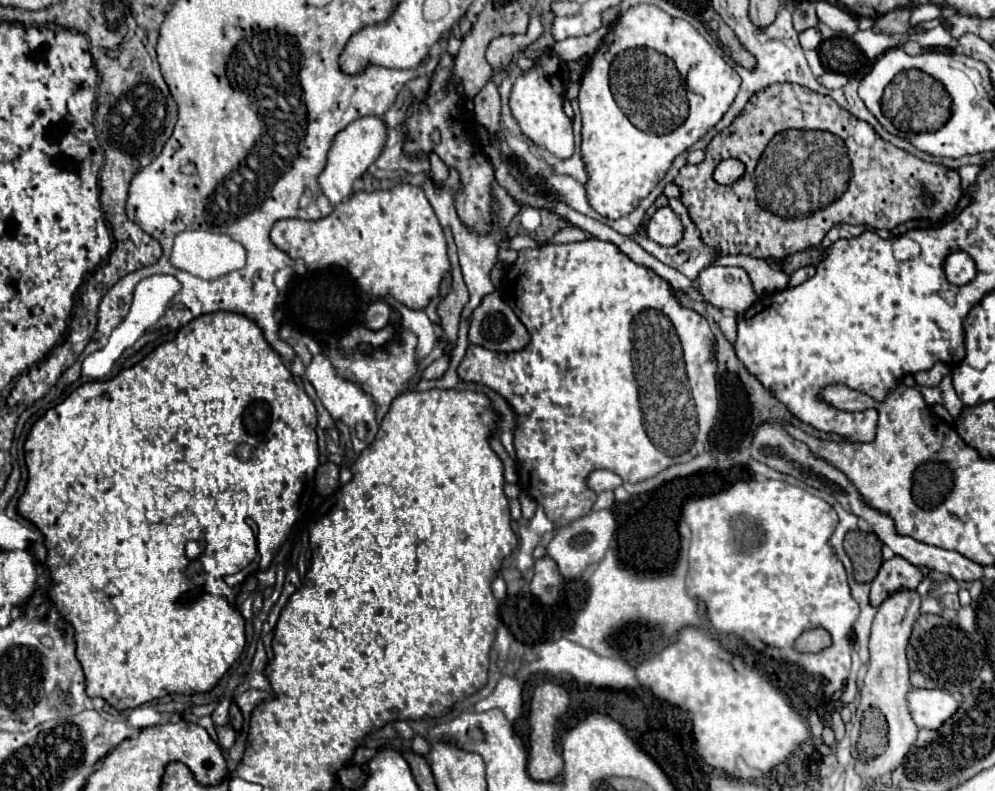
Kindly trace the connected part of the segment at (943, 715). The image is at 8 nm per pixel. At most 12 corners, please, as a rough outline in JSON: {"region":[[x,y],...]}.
{"region":[[913,688],[907,696],[919,728],[939,730],[959,708],[943,690]]}

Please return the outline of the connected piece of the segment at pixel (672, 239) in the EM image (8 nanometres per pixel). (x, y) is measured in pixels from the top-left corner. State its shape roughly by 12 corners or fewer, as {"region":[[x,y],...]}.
{"region":[[669,206],[647,224],[659,246],[677,246],[685,226]]}

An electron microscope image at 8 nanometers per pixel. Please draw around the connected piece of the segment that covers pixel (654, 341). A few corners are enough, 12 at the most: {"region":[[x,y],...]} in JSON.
{"region":[[597,238],[521,250],[469,344],[557,526],[709,448],[715,336]]}

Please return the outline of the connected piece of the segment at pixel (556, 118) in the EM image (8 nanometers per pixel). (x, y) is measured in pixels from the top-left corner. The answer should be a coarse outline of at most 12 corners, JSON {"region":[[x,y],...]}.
{"region":[[553,50],[517,76],[521,132],[559,160],[575,150],[563,112],[567,64]]}

